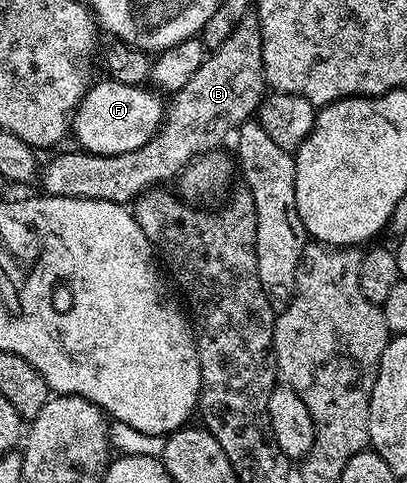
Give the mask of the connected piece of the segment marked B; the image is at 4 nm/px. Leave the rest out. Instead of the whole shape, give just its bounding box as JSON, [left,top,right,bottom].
[39,18,267,205]

